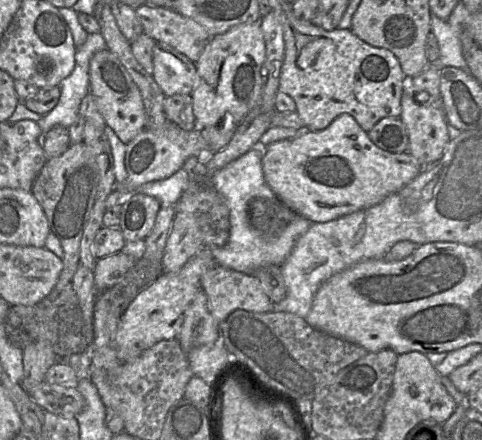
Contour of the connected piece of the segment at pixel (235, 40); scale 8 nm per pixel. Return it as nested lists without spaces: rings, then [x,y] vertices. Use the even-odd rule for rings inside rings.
[[[259,22],[236,25],[227,32],[209,39],[199,59],[195,62],[196,86],[191,97],[197,128],[216,126],[225,114],[230,114],[239,123],[243,121],[261,99],[261,67],[265,58],[266,47]]]

